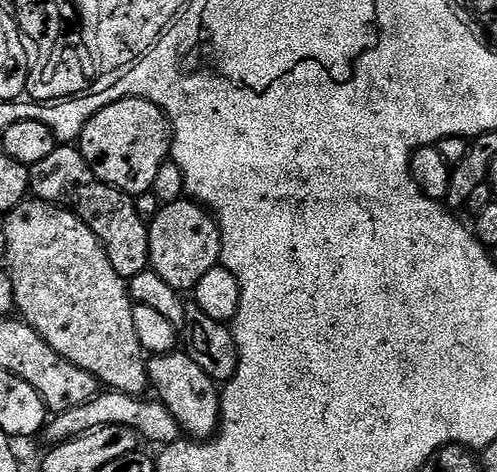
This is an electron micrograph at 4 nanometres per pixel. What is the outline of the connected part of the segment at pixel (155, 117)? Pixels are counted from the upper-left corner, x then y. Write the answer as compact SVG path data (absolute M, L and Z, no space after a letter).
M120 99L95 113L83 129L79 150L99 181L139 196L152 191L155 176L171 155L171 124L155 104L146 99Z

